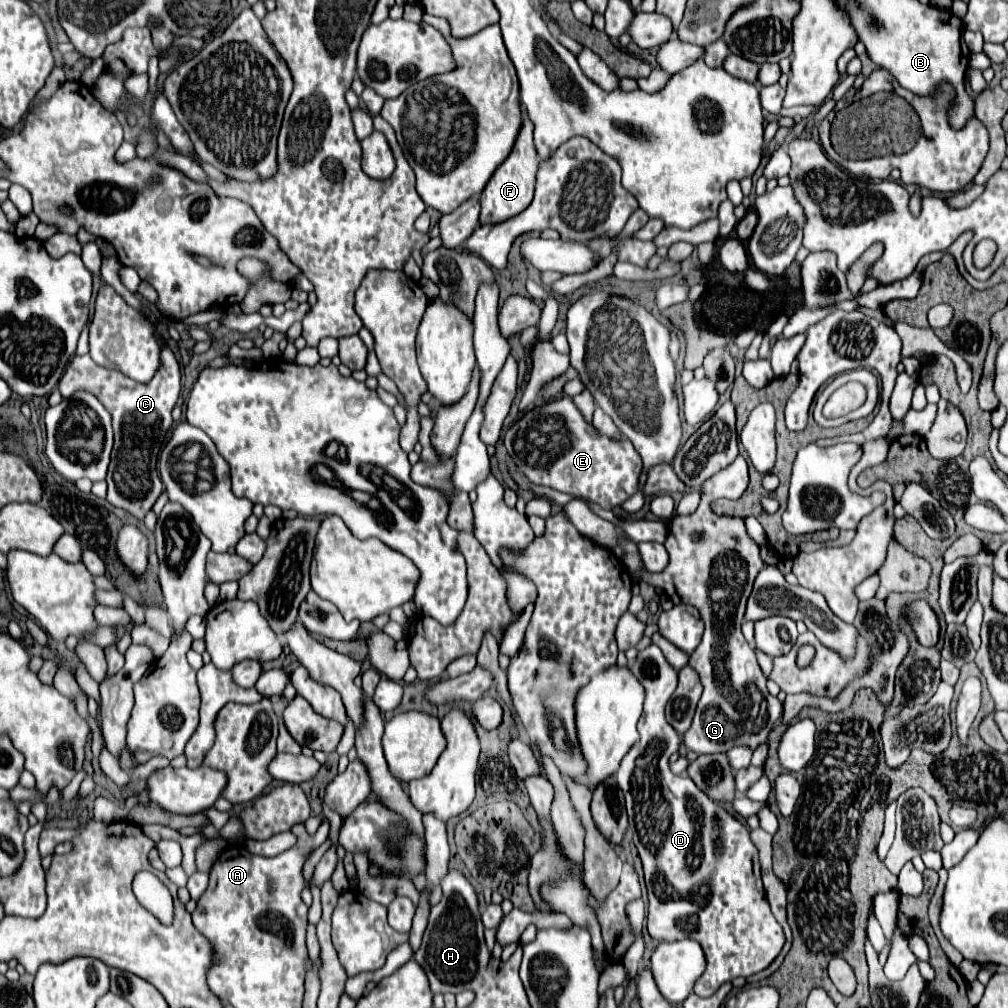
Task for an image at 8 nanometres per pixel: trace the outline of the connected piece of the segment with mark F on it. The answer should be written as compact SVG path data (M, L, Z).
M523 113L523 127L519 131L519 139L515 141L515 147L511 151L511 155L507 157L507 161L503 161L499 165L499 169L493 173L493 177L489 179L489 183L485 185L483 193L481 193L481 217L479 223L499 223L505 219L511 219L513 215L521 213L523 209L527 209L527 205L531 205L531 197L535 193L535 173L539 169L539 159L535 153L535 145L533 145L533 125L527 119L527 115Z

